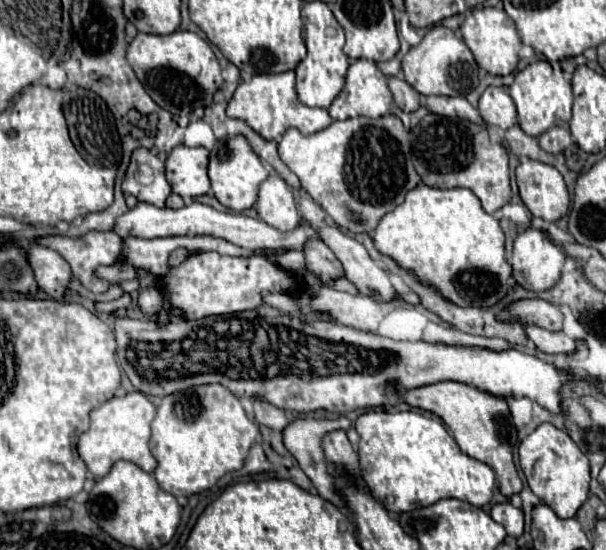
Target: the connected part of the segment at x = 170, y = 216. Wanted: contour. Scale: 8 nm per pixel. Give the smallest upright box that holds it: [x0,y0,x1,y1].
[114,201,318,251]

